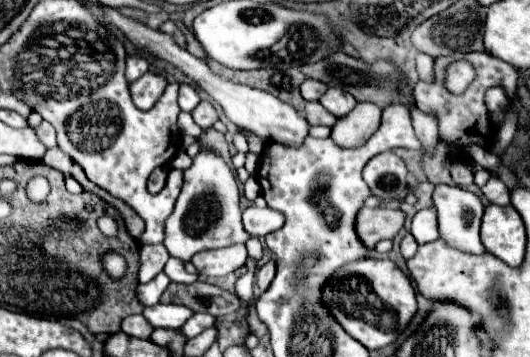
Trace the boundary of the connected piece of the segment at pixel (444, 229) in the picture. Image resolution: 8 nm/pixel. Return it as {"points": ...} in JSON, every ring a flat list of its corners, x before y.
{"points":[[438,184,434,188,434,194,432,194,432,202,434,202,434,208,438,212,438,230,440,230,440,238,456,248,456,250,462,250,466,254,476,254,476,256,482,256,486,252,482,240,480,240,480,218,484,214,484,206,482,206,482,200,466,190,466,188,460,188,460,186,446,186,446,184]]}

